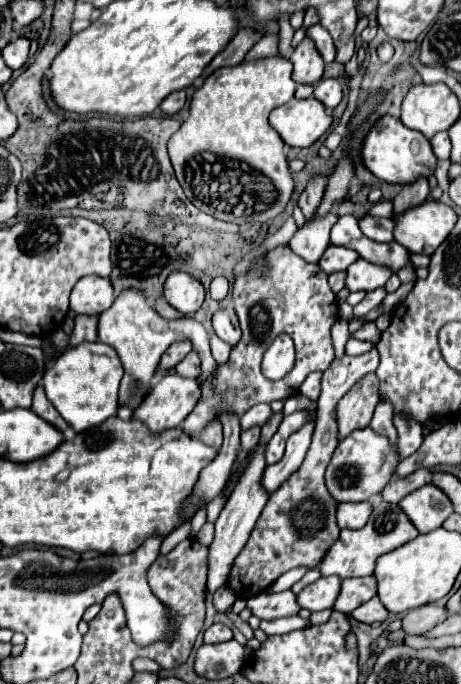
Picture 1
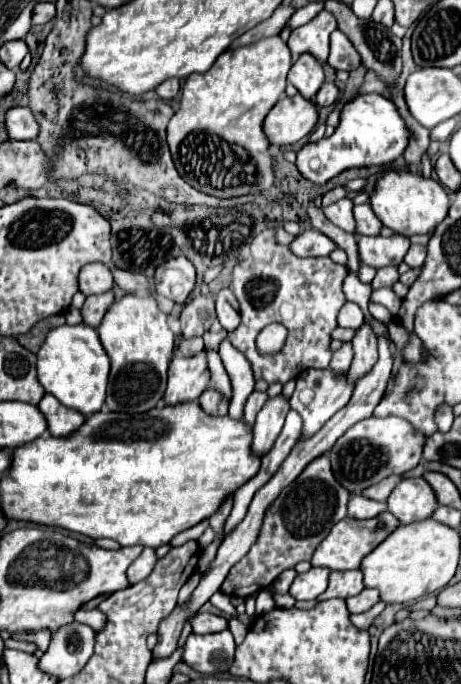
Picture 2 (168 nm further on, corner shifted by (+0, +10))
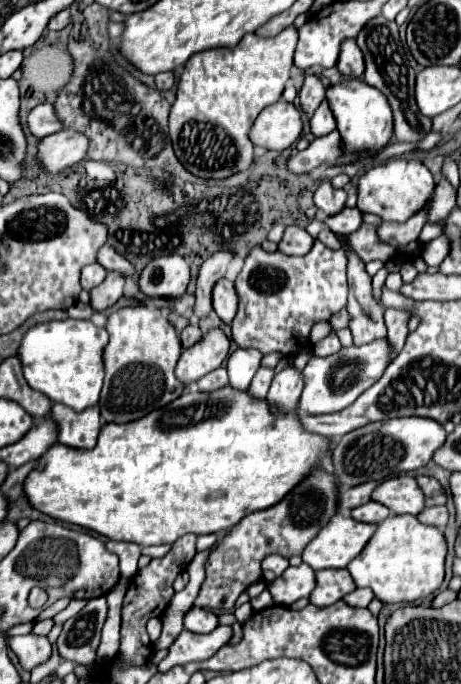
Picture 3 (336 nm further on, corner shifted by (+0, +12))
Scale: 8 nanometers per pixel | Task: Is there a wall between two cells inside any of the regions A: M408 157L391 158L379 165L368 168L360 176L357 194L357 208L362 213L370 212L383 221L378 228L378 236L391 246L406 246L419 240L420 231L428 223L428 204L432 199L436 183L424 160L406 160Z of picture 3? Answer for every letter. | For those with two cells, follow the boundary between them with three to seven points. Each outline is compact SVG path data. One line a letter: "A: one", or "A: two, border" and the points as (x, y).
A: two, border (427, 205), (404, 221), (383, 221)

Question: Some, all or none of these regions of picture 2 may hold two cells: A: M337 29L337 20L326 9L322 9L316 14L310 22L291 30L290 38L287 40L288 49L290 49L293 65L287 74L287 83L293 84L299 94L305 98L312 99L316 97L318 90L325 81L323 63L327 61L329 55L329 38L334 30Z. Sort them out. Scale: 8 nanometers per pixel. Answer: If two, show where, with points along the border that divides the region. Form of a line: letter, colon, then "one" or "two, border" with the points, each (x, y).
A: two, border (294, 60), (300, 53), (308, 51), (322, 63)

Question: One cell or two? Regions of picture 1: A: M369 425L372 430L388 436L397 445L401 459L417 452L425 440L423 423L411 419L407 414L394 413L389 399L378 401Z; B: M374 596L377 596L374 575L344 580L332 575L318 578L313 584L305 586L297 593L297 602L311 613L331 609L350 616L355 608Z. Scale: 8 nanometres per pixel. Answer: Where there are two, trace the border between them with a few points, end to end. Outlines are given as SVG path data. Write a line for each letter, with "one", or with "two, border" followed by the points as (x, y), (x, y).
A: two, border (395, 413), (392, 416), (392, 423), (395, 428), (396, 443)
B: two, border (341, 580), (337, 598), (331, 608)

